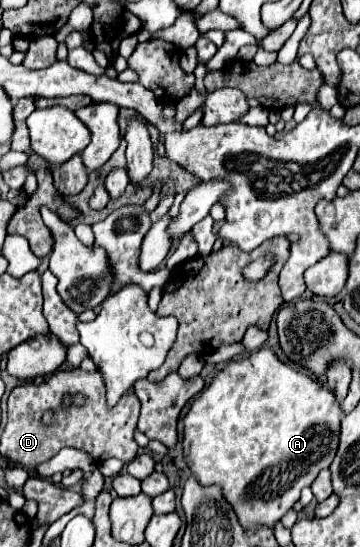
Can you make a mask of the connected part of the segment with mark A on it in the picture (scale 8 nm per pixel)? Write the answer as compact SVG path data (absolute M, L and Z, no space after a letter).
M259 348L257 352L251 352L249 356L245 356L243 360L235 360L229 366L225 366L213 380L211 384L193 400L189 412L183 418L183 456L187 456L187 466L191 470L191 474L197 478L197 482L201 486L219 486L223 492L223 498L231 504L231 508L237 514L239 524L243 526L243 530L251 530L255 526L267 526L267 528L275 528L275 524L287 514L287 510L293 508L293 504L299 500L301 488L309 486L315 476L319 474L319 470L329 468L335 452L337 452L337 444L339 444L339 420L341 420L341 408L339 404L335 404L335 396L329 388L325 388L319 380L283 364L271 348Z

